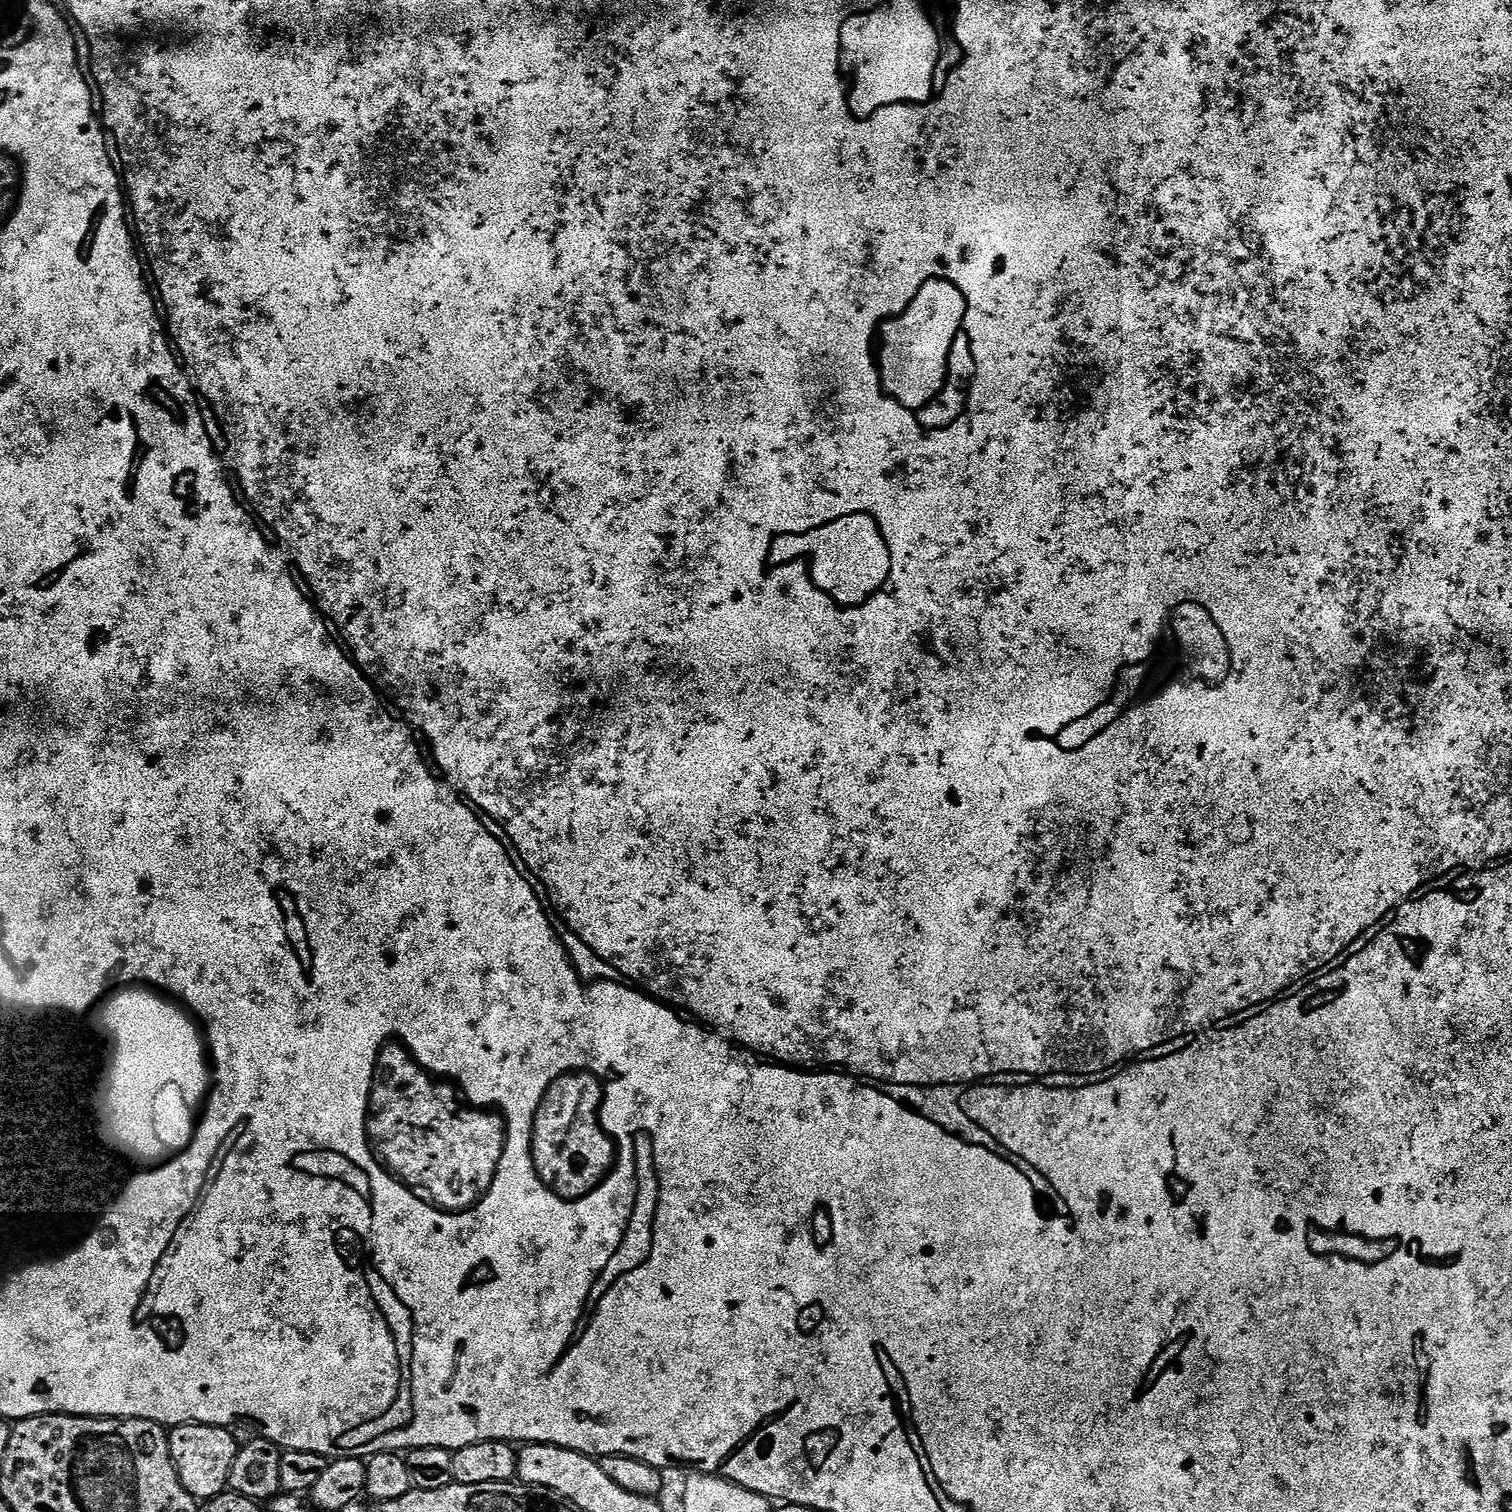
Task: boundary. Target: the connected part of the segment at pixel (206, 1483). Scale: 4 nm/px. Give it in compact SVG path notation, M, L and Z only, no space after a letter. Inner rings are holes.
M178 1424L171 1429L168 1445L182 1486L197 1501L213 1500L229 1491L230 1470L241 1449L229 1429L215 1428L209 1424Z

